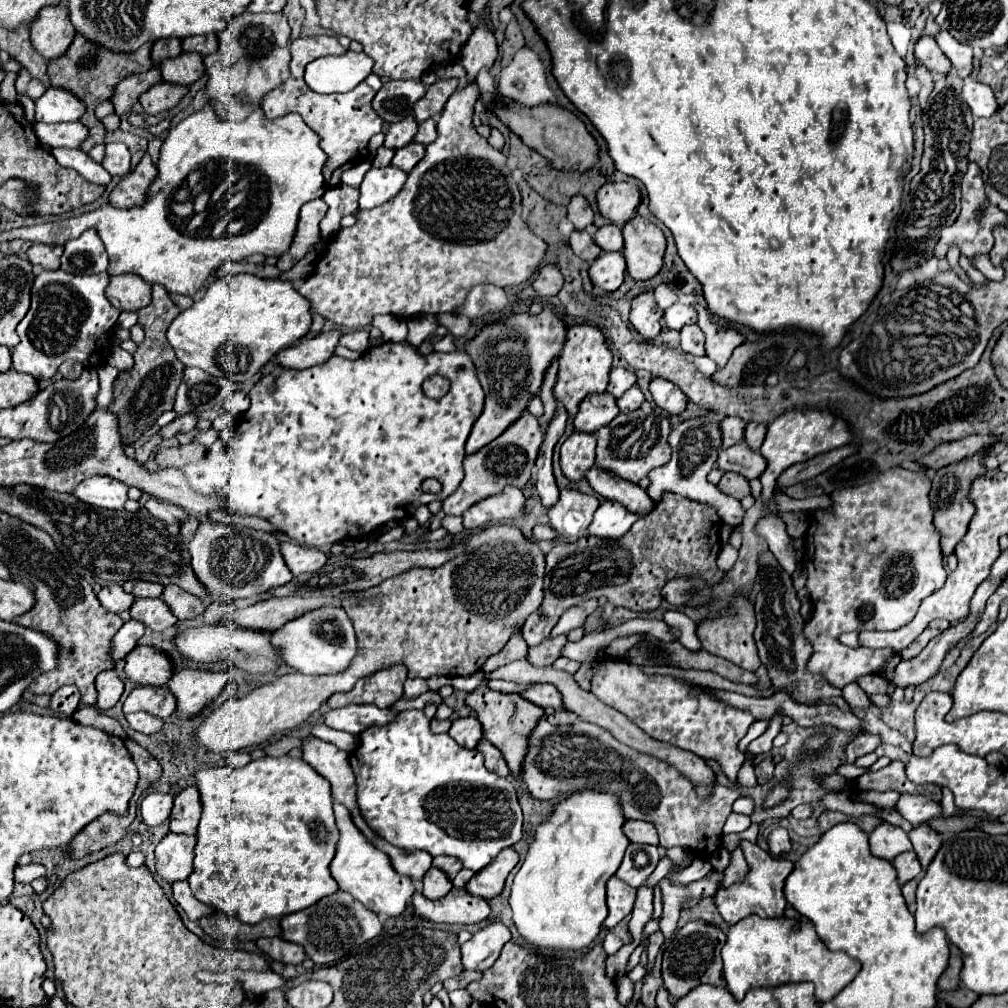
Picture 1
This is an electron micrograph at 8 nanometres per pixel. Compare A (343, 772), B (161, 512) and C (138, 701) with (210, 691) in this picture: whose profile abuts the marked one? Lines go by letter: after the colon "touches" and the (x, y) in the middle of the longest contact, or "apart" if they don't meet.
A: apart
B: apart
C: touches (174, 696)

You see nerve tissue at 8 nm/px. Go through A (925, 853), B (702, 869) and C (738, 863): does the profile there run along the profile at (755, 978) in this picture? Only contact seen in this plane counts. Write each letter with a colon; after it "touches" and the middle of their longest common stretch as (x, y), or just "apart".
A: apart
B: apart
C: apart

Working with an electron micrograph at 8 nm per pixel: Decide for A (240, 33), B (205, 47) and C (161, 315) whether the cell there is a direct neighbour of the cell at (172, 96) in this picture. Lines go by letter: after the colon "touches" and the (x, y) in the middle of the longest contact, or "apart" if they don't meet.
A: apart
B: apart
C: apart

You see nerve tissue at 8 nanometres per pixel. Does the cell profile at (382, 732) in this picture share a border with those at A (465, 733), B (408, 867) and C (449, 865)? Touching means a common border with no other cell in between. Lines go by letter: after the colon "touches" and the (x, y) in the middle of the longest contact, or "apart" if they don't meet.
A: touches (458, 743)
B: touches (404, 850)
C: touches (452, 856)

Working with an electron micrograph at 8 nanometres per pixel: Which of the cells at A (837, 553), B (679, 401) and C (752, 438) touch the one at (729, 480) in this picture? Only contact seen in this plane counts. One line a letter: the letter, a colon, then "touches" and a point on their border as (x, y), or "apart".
A: apart
B: apart
C: apart

